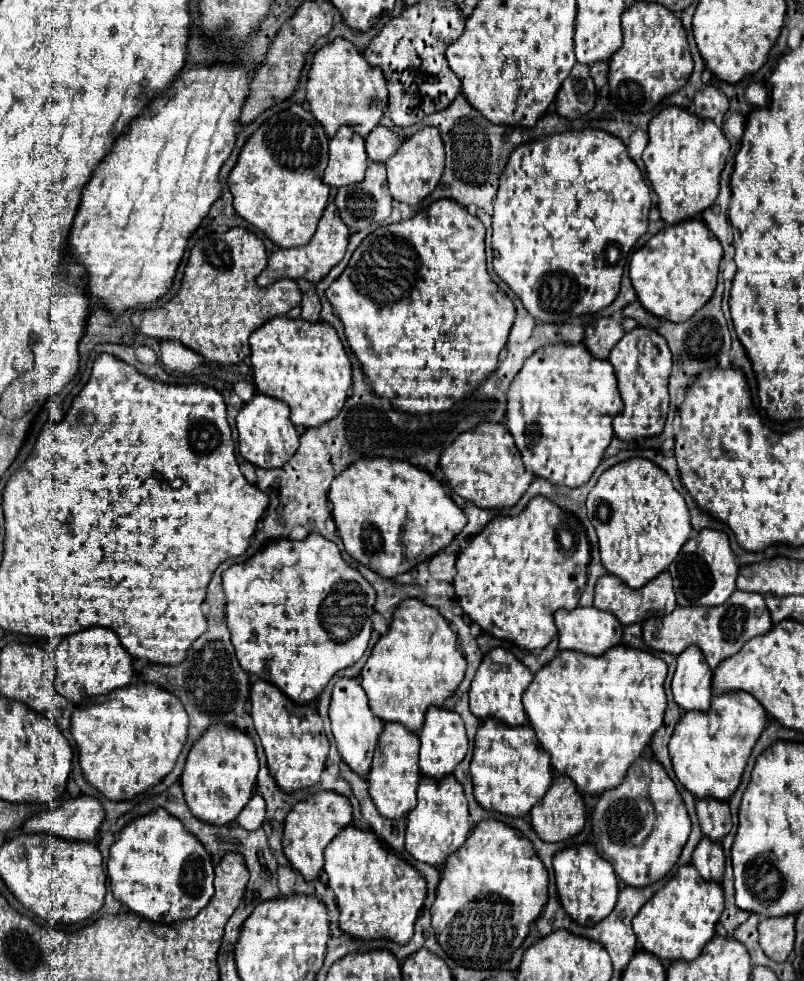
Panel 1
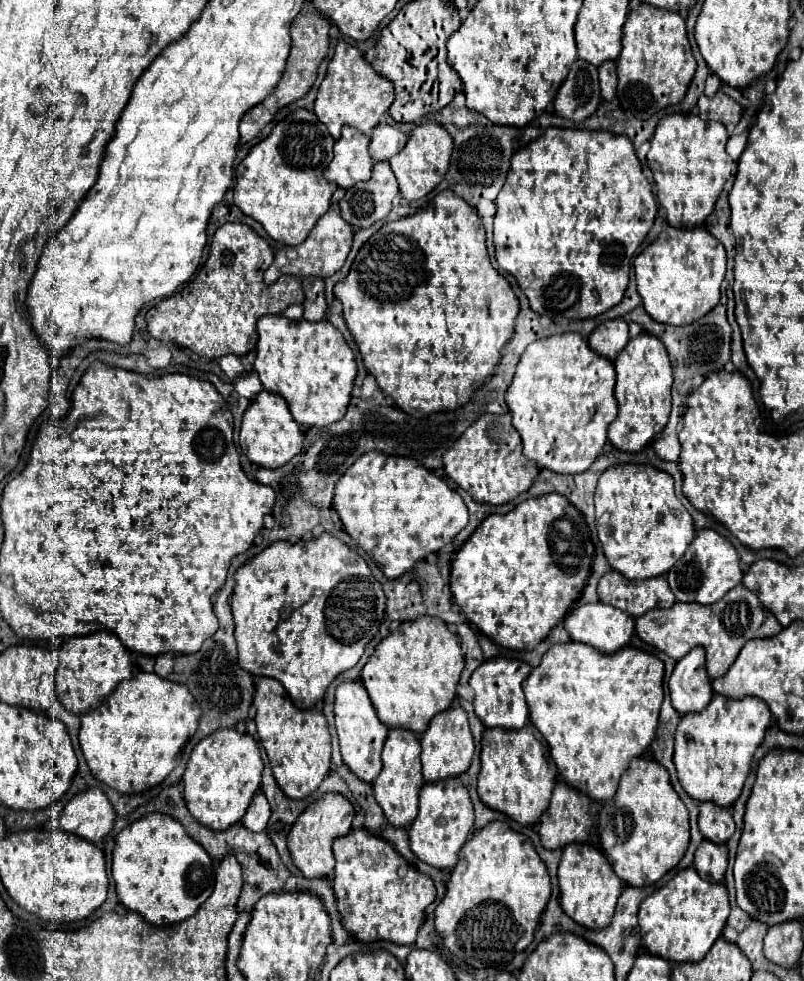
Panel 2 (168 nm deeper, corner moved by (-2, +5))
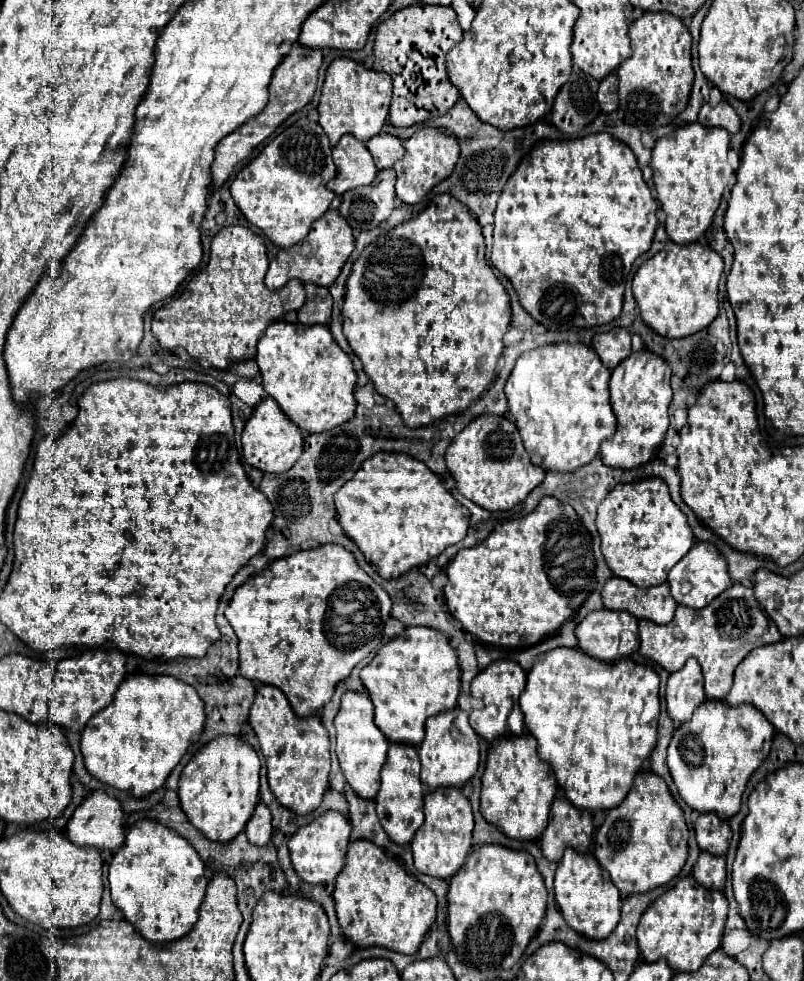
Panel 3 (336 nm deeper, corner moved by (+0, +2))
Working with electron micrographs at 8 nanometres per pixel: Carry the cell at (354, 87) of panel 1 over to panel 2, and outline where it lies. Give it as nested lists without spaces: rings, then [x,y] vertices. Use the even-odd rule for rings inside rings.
[[[339,41],[335,55],[329,61],[327,75],[325,75],[325,79],[319,87],[319,93],[317,93],[315,115],[319,117],[321,123],[327,125],[333,139],[341,137],[343,125],[351,125],[351,127],[359,129],[361,133],[369,135],[373,131],[373,127],[379,125],[381,117],[389,111],[393,99],[395,99],[393,83],[389,79],[385,79],[383,75],[379,75],[365,61],[365,57],[361,55],[359,49],[351,47],[345,41]]]

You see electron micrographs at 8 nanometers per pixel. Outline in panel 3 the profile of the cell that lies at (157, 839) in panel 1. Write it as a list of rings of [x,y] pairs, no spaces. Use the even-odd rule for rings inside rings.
[[[139,820],[127,830],[123,846],[115,852],[113,862],[109,864],[109,888],[113,904],[125,914],[137,932],[151,942],[171,942],[185,936],[197,920],[197,910],[207,888],[205,864],[199,854],[195,854],[195,848],[183,836],[175,834],[175,830],[155,820]]]

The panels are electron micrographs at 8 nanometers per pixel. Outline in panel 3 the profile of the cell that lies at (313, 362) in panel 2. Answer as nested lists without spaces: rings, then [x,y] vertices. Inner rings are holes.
[[[273,322],[267,326],[257,344],[257,364],[263,376],[265,392],[275,398],[281,410],[303,432],[315,434],[335,428],[355,416],[355,382],[351,358],[333,340],[329,326],[301,326],[289,322]]]

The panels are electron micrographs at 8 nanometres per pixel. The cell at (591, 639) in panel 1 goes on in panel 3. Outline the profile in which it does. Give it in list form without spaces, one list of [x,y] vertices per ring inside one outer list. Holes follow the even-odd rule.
[[[607,608],[595,610],[579,622],[575,636],[579,640],[579,650],[591,658],[613,662],[619,660],[619,638],[623,630],[637,632],[639,620],[627,612],[613,612]]]

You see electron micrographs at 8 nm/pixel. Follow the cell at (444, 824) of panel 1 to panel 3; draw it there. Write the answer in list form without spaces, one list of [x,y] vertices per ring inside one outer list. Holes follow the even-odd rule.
[[[439,788],[425,796],[425,822],[417,830],[411,852],[415,860],[415,868],[421,874],[429,874],[435,878],[449,880],[463,866],[469,850],[471,850],[471,832],[473,832],[473,814],[469,800],[455,788]]]

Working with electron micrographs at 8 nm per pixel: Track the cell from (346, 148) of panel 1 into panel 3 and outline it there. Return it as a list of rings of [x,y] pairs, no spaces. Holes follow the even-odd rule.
[[[345,134],[333,148],[333,162],[337,166],[337,174],[327,186],[335,194],[345,194],[357,186],[367,186],[377,174],[377,166],[365,142],[351,134]]]

